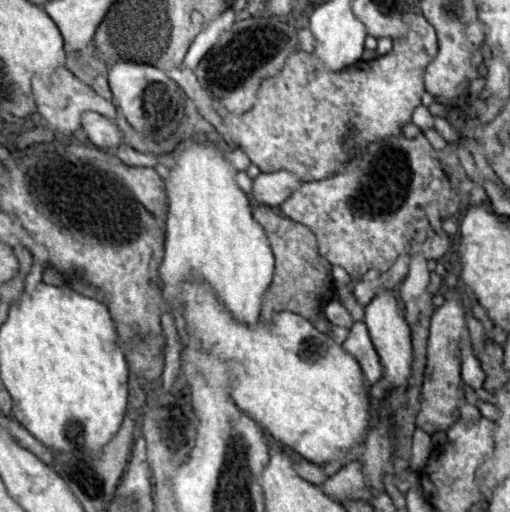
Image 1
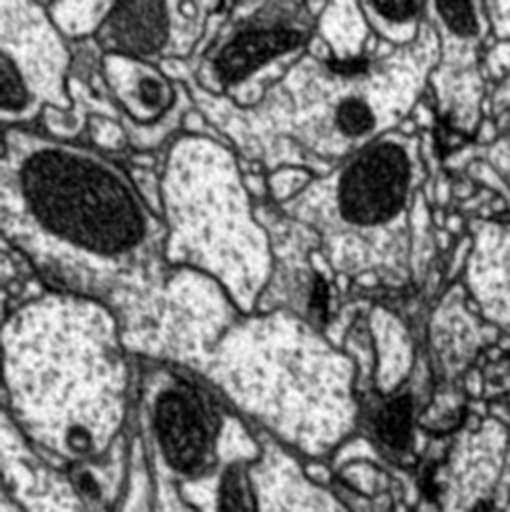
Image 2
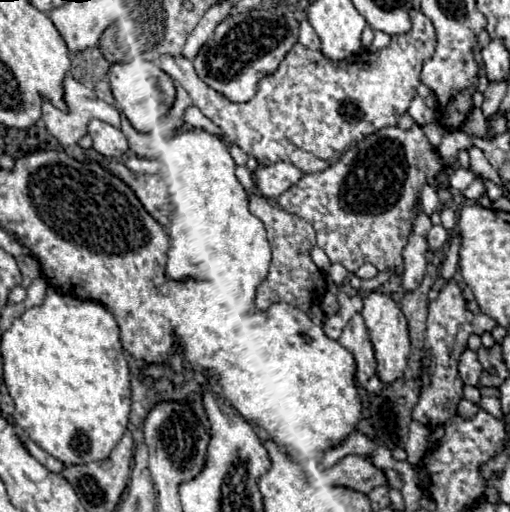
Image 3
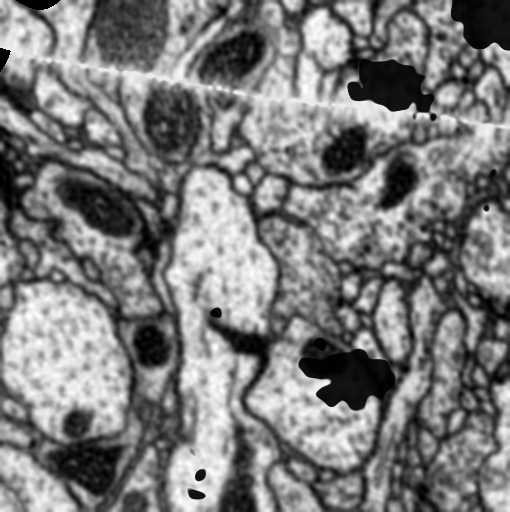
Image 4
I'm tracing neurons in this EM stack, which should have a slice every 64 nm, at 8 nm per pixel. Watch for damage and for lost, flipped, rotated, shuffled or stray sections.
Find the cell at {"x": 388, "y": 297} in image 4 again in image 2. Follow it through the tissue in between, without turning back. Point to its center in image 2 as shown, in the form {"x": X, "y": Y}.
{"x": 395, "y": 350}

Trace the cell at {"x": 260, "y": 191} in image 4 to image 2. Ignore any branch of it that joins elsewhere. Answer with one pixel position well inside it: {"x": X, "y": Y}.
{"x": 288, "y": 181}

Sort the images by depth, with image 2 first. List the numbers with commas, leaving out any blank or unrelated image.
2, 3, 1, 4

